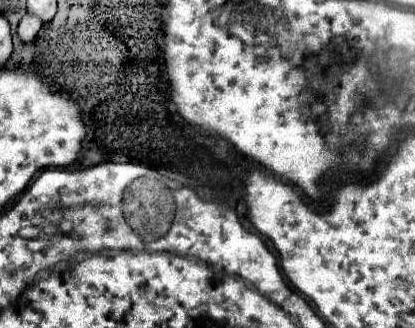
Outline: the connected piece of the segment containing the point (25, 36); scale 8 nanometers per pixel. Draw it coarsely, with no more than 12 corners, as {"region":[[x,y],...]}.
{"region":[[33,16],[19,22],[17,36],[29,44],[35,40],[43,22]]}

